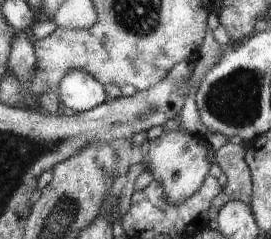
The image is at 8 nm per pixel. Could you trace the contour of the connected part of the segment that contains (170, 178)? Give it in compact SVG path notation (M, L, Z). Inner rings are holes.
M178 131L162 133L155 140L147 140L142 148L137 151L141 164L147 163L154 179L160 181L166 192L166 198L173 205L181 205L198 194L209 177L211 163L207 160L209 145L204 138L195 135L182 134Z

